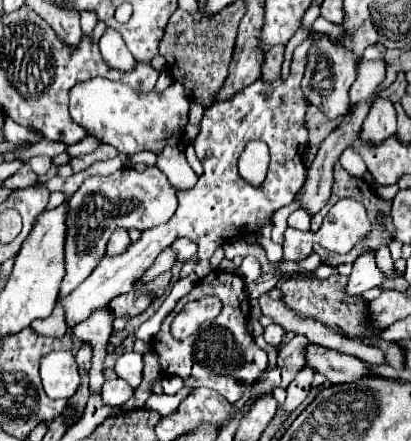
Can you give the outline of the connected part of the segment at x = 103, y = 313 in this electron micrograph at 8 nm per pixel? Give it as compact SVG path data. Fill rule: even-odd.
M108 309L94 311L84 323L74 327L74 337L92 347L92 367L90 367L90 393L98 393L104 383L104 357L108 339L112 335L114 315Z

